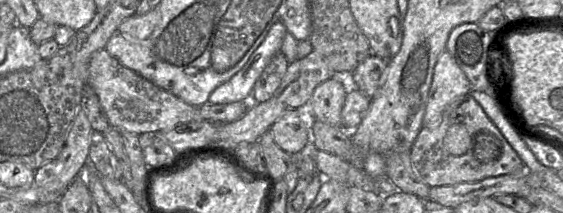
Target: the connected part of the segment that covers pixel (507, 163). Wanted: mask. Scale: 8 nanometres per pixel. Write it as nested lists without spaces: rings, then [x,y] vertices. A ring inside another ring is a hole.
[[[470,93],[443,111],[441,122],[436,128],[421,128],[411,147],[410,158],[416,172],[430,187],[475,182],[524,171],[524,164],[516,151]],[[454,124],[463,124],[471,138],[470,148],[461,156],[450,154],[444,145],[446,133]]]

